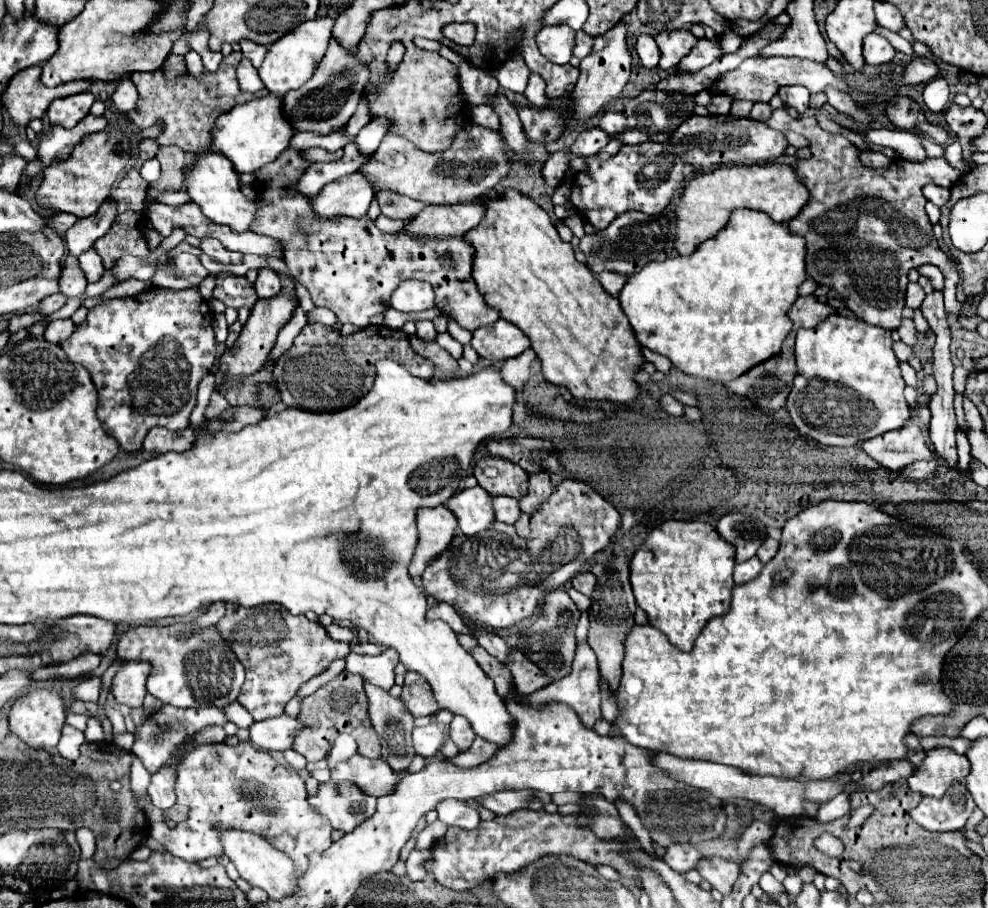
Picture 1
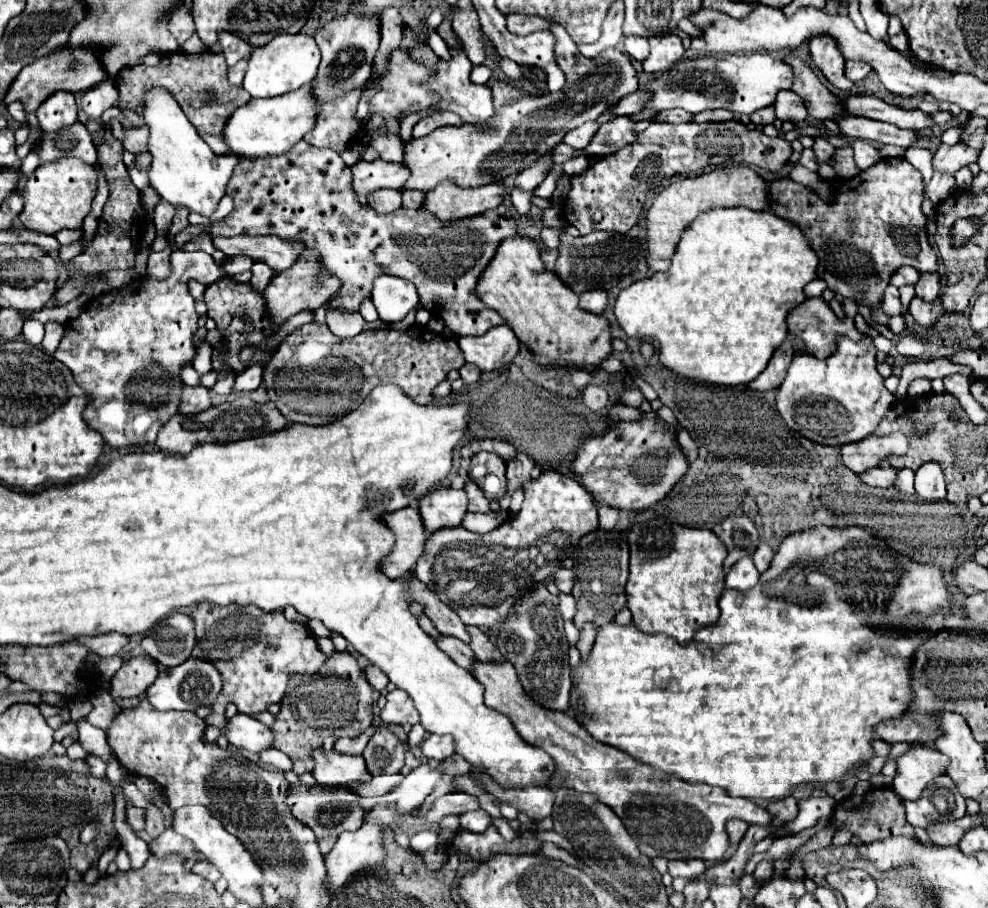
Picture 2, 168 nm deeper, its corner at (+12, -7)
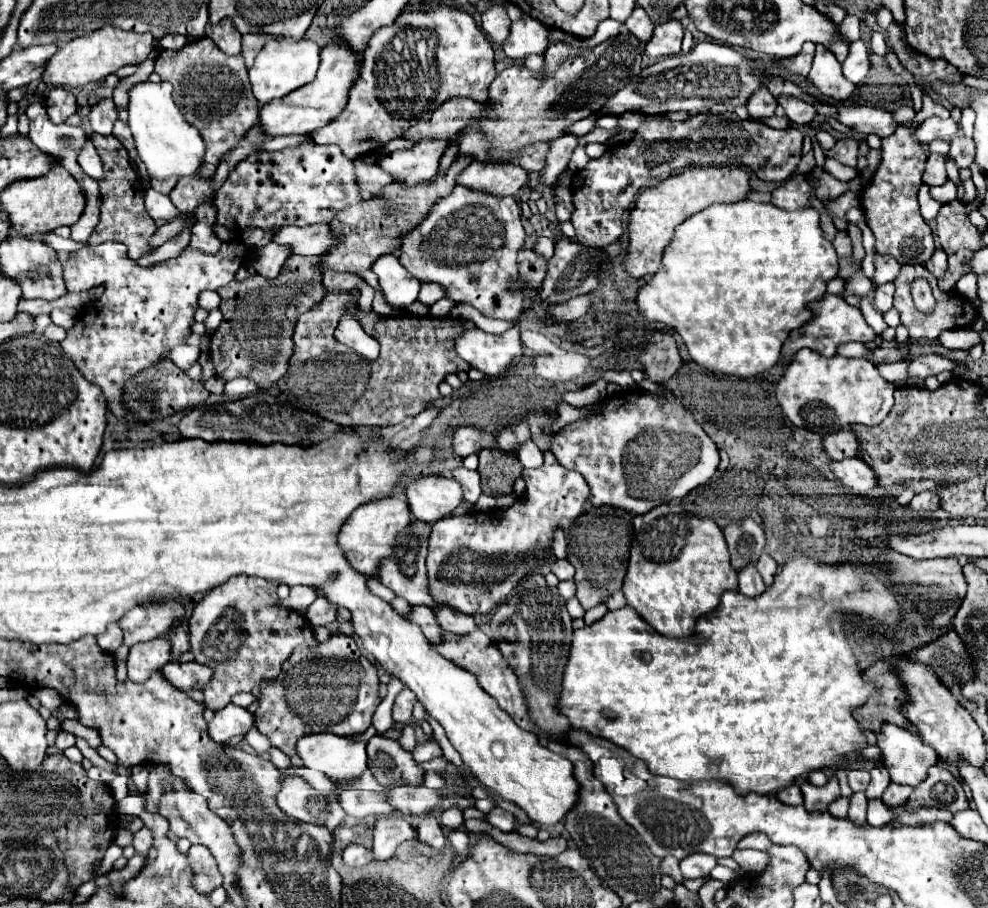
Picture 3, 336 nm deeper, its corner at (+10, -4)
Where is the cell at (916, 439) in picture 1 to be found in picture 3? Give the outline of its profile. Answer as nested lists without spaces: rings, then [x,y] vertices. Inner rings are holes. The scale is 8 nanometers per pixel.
[[[841,430],[841,432],[831,432],[823,436],[823,450],[833,458],[833,460],[843,460],[843,458],[853,458],[857,456],[857,440],[851,430]]]

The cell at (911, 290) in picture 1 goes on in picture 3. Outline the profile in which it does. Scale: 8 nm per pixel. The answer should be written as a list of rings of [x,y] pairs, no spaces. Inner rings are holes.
[[[883,284],[883,286],[875,288],[875,300],[873,302],[875,302],[875,308],[879,312],[887,312],[893,308],[893,292],[895,292],[893,284]]]

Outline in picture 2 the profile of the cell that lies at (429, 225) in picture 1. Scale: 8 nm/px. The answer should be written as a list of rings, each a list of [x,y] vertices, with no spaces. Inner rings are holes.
[[[441,183],[425,195],[421,207],[441,221],[467,219],[469,215],[481,215],[499,207],[503,201],[503,185],[491,183],[475,189],[461,189],[453,183]]]

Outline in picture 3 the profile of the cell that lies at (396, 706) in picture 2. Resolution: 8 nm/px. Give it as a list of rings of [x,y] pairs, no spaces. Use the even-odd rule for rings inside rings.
[[[403,688],[397,698],[395,698],[395,706],[393,706],[393,720],[395,722],[407,722],[411,718],[411,710],[415,704],[415,694],[409,688]]]

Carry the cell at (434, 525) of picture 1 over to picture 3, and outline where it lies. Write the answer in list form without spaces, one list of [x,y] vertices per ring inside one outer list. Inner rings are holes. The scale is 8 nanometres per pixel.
[[[387,496],[387,498],[379,498],[367,504],[361,504],[349,518],[347,522],[341,526],[339,536],[337,536],[337,544],[343,550],[347,562],[361,574],[365,576],[373,576],[373,572],[377,572],[381,558],[389,556],[393,552],[395,546],[395,538],[397,532],[407,530],[411,522],[411,512],[407,508],[407,502],[395,496]]]

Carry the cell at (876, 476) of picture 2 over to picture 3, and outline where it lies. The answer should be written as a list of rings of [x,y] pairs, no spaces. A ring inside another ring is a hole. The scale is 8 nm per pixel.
[[[847,458],[841,462],[831,462],[831,472],[835,478],[857,492],[865,492],[877,486],[877,478],[867,464],[861,464],[861,458]]]

